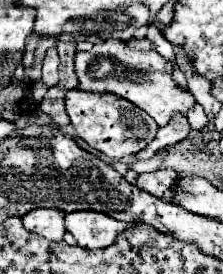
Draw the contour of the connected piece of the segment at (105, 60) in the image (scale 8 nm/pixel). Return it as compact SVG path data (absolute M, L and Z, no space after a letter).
M105 39L103 43L93 45L89 51L79 51L75 55L75 73L79 77L79 87L85 91L103 91L103 93L115 93L137 107L141 107L145 113L149 113L159 127L167 125L173 115L183 113L187 115L189 109L197 105L193 93L189 89L179 87L173 81L173 63L163 59L157 51L137 51L131 49L121 39Z

